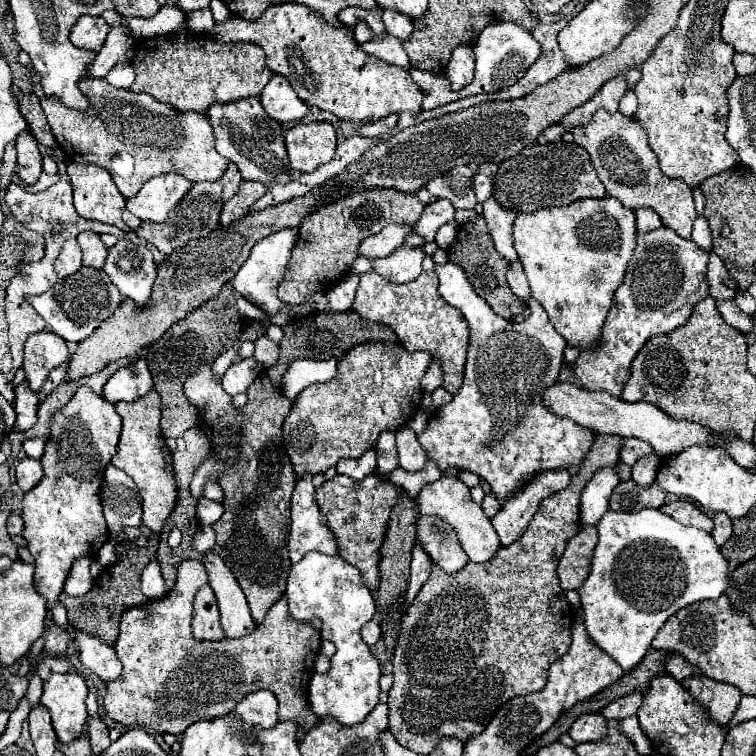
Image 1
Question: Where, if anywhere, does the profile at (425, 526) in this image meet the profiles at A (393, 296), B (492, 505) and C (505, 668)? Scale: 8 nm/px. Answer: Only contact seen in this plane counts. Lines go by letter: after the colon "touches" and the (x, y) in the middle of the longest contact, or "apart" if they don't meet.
A: apart
B: apart
C: touches (446, 571)

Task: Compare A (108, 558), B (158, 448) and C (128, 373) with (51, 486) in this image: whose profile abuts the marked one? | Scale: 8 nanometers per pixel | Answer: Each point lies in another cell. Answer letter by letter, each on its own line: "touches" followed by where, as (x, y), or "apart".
A: touches (100, 548)
B: touches (120, 432)
C: touches (106, 400)

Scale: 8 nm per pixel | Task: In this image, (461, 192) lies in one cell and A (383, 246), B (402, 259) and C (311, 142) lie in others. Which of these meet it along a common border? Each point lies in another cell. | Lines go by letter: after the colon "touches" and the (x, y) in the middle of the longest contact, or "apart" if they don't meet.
A: apart
B: apart
C: apart

